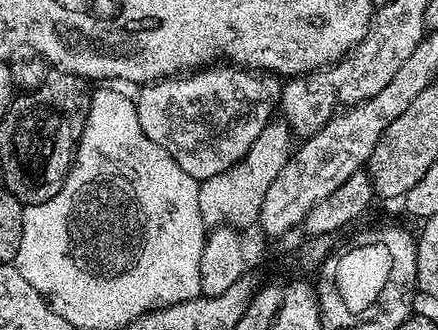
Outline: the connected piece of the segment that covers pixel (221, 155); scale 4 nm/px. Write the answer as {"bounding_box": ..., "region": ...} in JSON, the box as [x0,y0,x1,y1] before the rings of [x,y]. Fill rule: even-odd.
{"bounding_box":[134,65,282,181],"region":[[[232,65],[216,66],[187,77],[161,79],[141,86],[140,96],[134,99],[142,133],[166,149],[198,181],[214,177],[243,159],[250,145],[258,141],[258,133],[273,118],[282,86],[281,80],[271,73],[253,73]]]}

